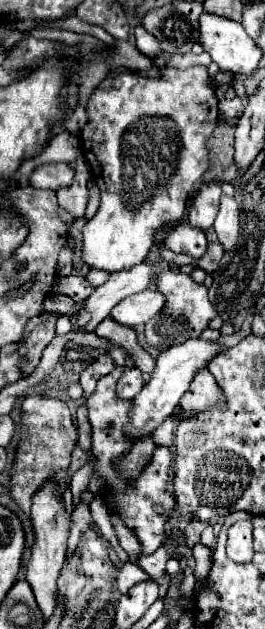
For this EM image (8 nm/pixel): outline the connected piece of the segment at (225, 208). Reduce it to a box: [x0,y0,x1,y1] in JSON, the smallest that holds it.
[213,195,239,251]

